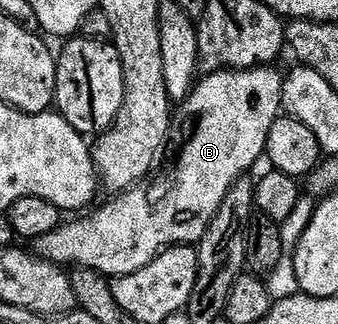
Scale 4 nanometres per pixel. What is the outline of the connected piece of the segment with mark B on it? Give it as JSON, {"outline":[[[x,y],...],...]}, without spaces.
{"outline":[[[270,65],[223,69],[199,78],[189,97],[181,104],[182,112],[176,115],[177,122],[178,119],[182,122],[182,144],[170,167],[162,172],[159,170],[145,185],[131,187],[129,191],[111,198],[114,200],[104,204],[91,219],[78,219],[75,223],[66,221],[54,231],[44,233],[33,240],[33,254],[54,264],[74,263],[70,265],[75,268],[87,267],[107,277],[121,277],[144,269],[144,265],[151,263],[168,247],[194,245],[201,241],[234,183],[249,172],[261,154],[266,153],[268,133],[282,111],[284,75],[274,69]]]}

